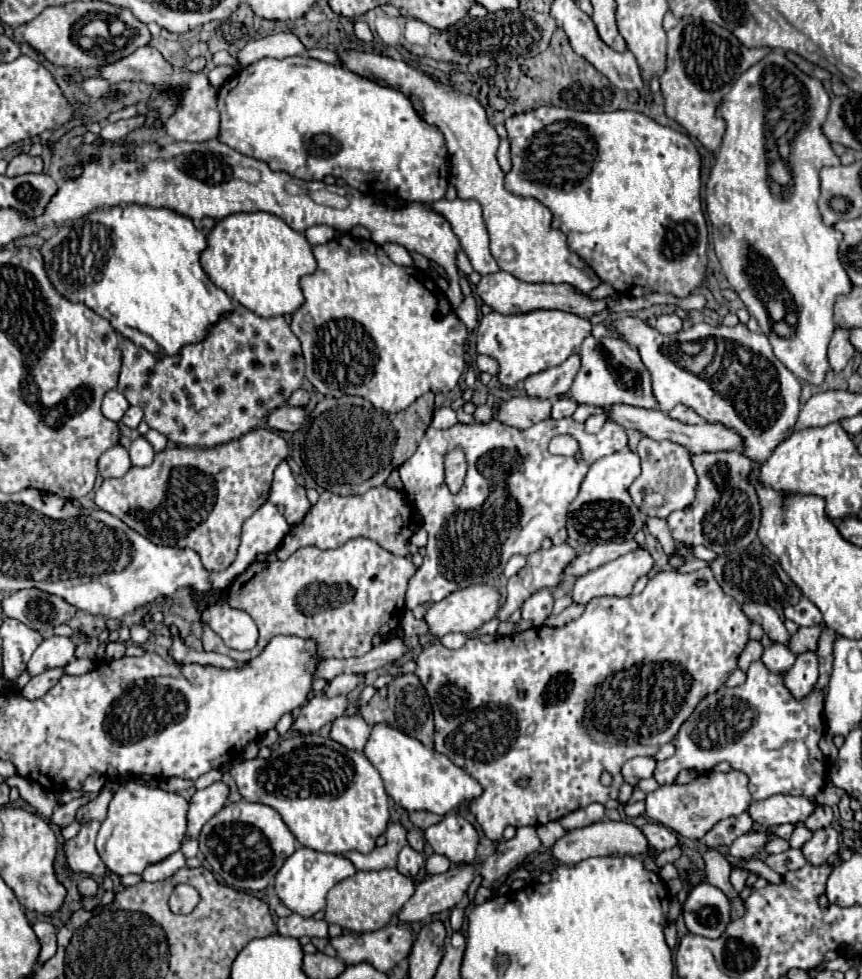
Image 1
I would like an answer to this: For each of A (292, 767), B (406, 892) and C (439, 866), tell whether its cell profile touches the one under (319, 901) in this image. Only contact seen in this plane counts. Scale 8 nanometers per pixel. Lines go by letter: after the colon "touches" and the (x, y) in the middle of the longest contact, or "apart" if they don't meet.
A: touches (318, 850)
B: touches (335, 884)
C: apart

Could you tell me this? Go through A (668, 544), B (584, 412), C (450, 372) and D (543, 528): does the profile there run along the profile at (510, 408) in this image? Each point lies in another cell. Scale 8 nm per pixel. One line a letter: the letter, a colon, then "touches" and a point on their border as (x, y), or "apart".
A: apart
B: apart
C: apart
D: touches (520, 428)

